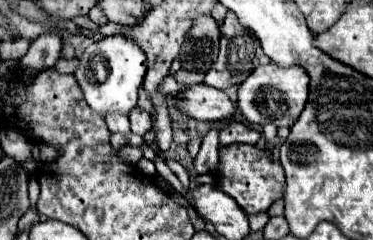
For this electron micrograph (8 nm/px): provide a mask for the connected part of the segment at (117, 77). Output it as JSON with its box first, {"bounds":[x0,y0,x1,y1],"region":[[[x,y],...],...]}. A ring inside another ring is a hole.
{"bounds":[76,33,146,117],"region":[[[116,33],[112,37],[102,37],[96,43],[90,43],[86,51],[80,55],[80,67],[76,69],[78,85],[84,91],[86,103],[90,103],[90,109],[106,117],[110,111],[122,111],[128,113],[136,107],[138,101],[138,89],[146,75],[146,55],[142,47],[138,47],[128,35]],[[102,73],[108,73],[102,81]]]}

